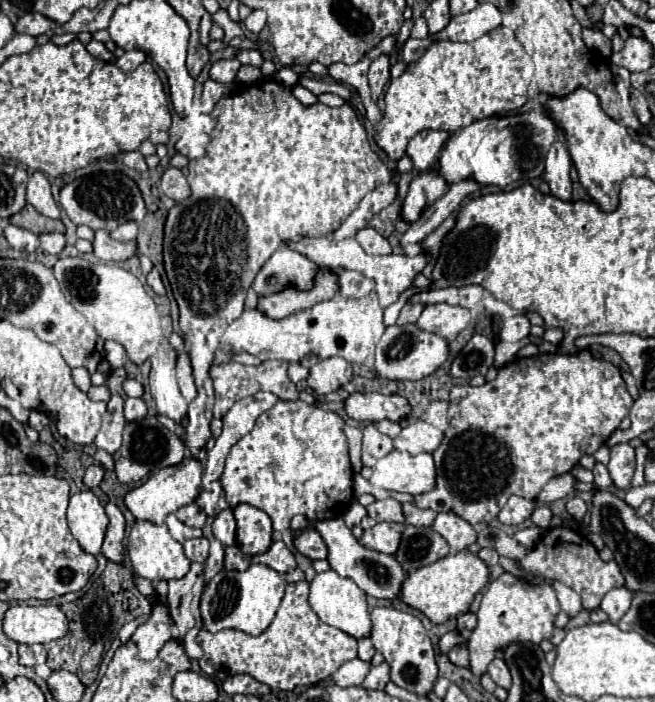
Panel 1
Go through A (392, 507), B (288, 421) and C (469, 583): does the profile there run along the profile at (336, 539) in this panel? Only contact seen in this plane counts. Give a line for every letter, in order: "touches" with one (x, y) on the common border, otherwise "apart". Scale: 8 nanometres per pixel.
A: apart
B: touches (327, 518)
C: touches (401, 585)

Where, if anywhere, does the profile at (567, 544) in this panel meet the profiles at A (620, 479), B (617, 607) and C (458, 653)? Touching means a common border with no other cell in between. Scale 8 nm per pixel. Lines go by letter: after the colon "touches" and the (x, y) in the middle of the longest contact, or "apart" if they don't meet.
A: apart
B: touches (609, 591)
C: apart

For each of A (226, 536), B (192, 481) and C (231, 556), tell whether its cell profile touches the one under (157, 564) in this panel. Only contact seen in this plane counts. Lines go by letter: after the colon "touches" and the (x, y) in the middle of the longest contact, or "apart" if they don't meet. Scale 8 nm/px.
A: apart
B: touches (151, 522)
C: apart

